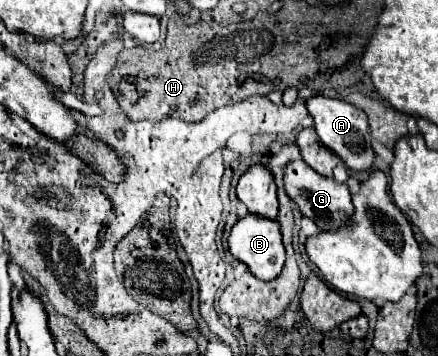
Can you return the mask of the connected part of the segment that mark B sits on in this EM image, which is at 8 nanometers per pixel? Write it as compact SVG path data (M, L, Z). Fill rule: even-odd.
M247 215L245 219L239 219L229 235L229 251L231 255L245 263L247 269L261 281L271 281L273 277L279 277L283 263L285 263L285 247L281 243L281 231L279 223L271 219L263 219L259 215Z

